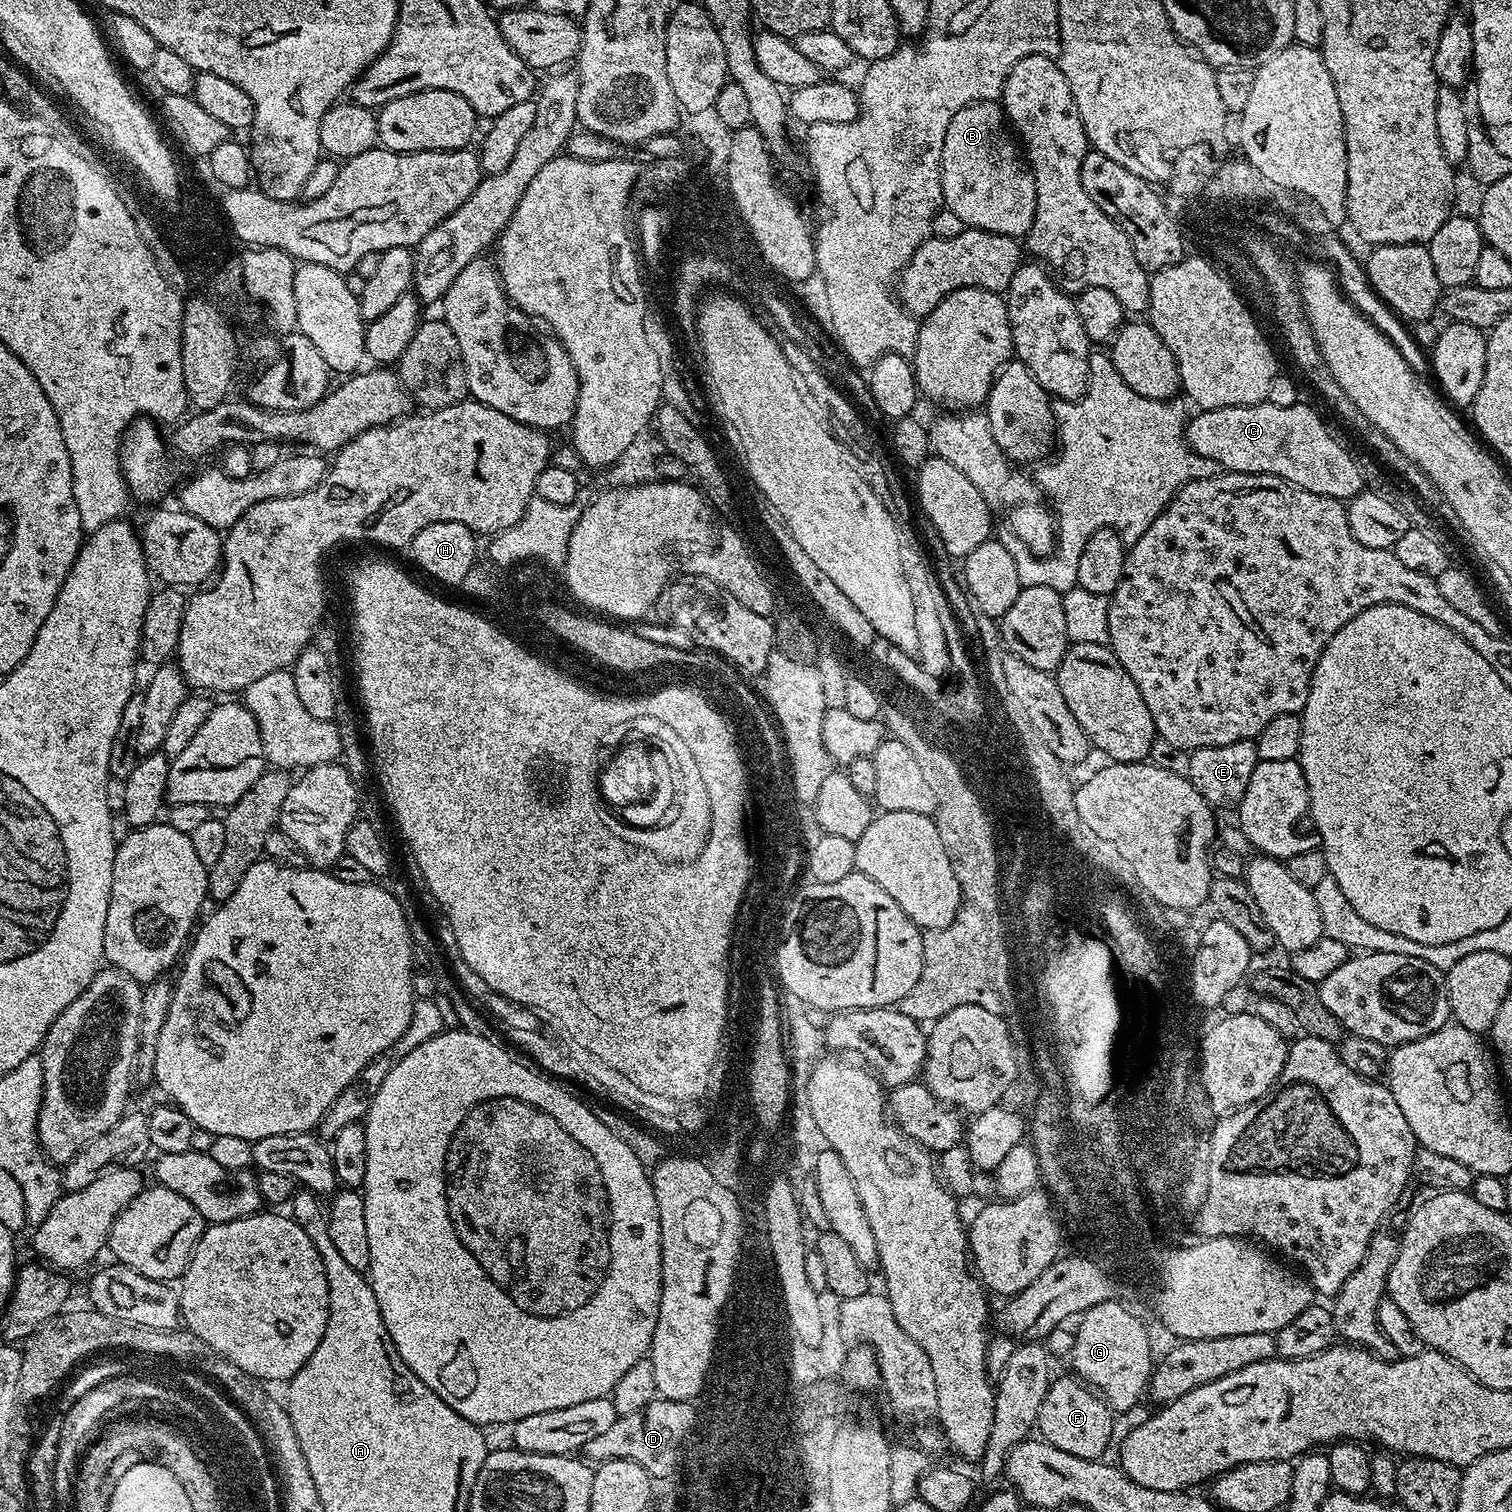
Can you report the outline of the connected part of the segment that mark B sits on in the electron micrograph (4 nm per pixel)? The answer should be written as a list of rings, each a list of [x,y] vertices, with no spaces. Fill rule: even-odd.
[[[980,101],[954,114],[947,126],[940,159],[943,205],[962,219],[965,227],[1021,239],[1036,217],[1036,180],[1009,133],[1007,117],[997,101]]]

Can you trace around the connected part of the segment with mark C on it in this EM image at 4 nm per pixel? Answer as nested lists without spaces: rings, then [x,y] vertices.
[[[1267,402],[1263,404],[1251,404],[1250,406],[1234,406],[1233,408],[1206,408],[1195,413],[1197,416],[1192,416],[1187,421],[1187,442],[1189,447],[1193,449],[1202,458],[1212,459],[1214,463],[1218,464],[1221,469],[1230,472],[1245,472],[1246,474],[1266,474],[1267,476],[1277,476],[1286,482],[1290,482],[1294,486],[1298,486],[1302,490],[1310,490],[1310,494],[1322,494],[1329,496],[1341,502],[1347,502],[1353,496],[1357,496],[1359,492],[1365,491],[1366,484],[1364,484],[1364,472],[1360,469],[1360,464],[1354,457],[1348,453],[1348,448],[1344,444],[1340,444],[1340,440],[1331,432],[1330,429],[1324,425],[1324,420],[1311,408],[1307,402],[1301,402],[1294,406],[1274,406]]]

